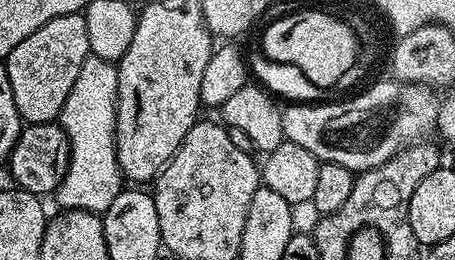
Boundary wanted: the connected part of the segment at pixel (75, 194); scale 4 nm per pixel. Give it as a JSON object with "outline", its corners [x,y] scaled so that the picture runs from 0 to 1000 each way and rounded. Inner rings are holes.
{"outline":[[[198,204],[189,235],[180,235],[171,312],[163,312],[163,342],[154,342],[154,373],[145,373],[145,404],[136,404],[132,423],[127,469],[149,515],[158,562],[145,681],[119,742],[119,765],[134,781],[130,792],[138,808],[224,819],[242,804],[242,773],[251,773],[275,715],[277,692],[264,669],[255,585],[255,262],[257,246]]]}

